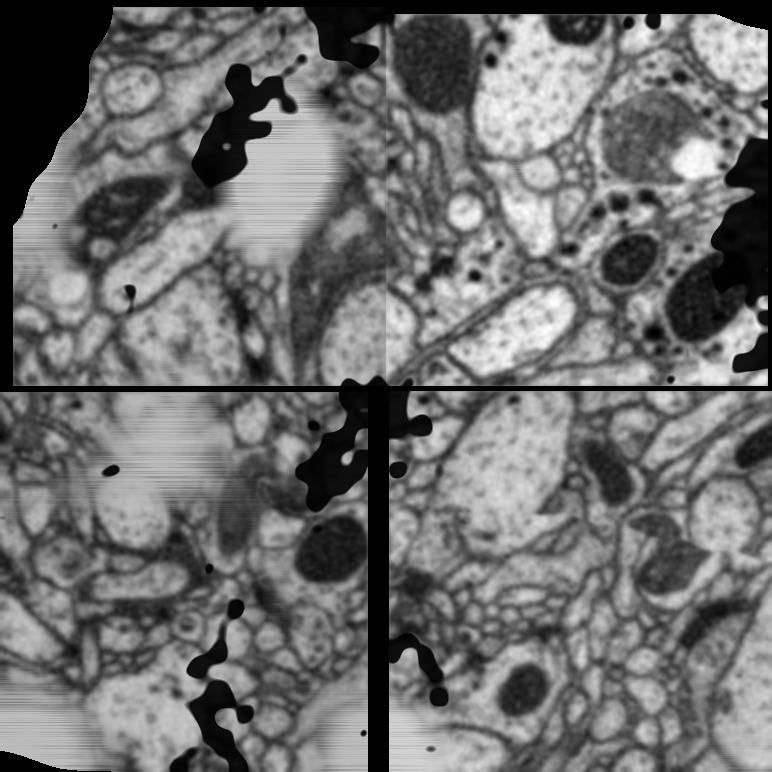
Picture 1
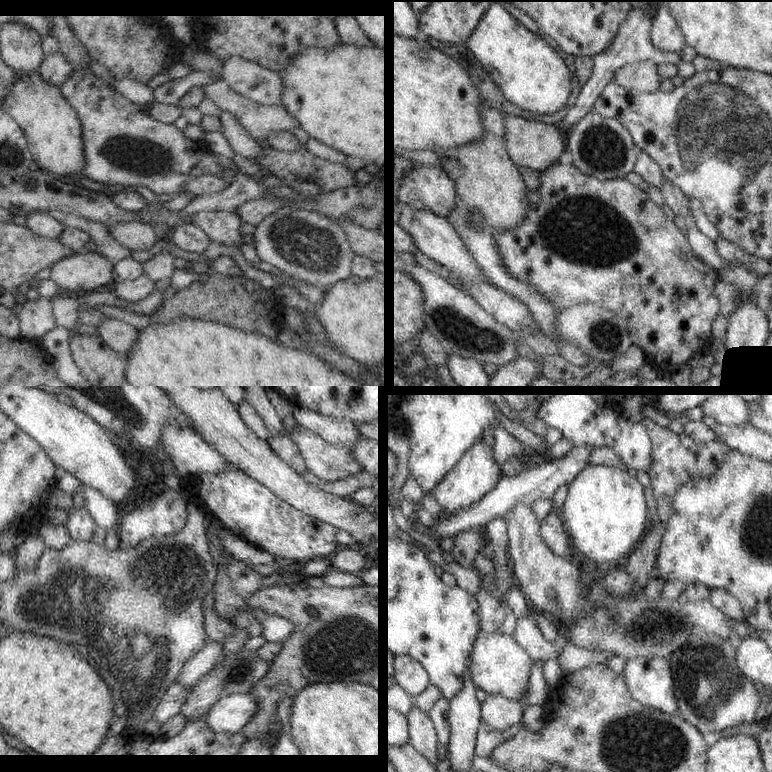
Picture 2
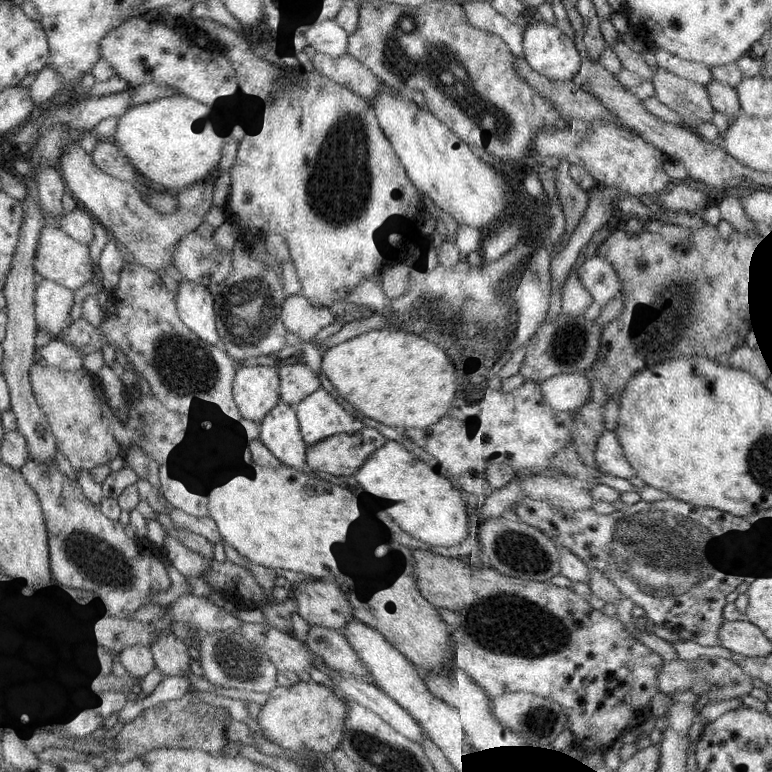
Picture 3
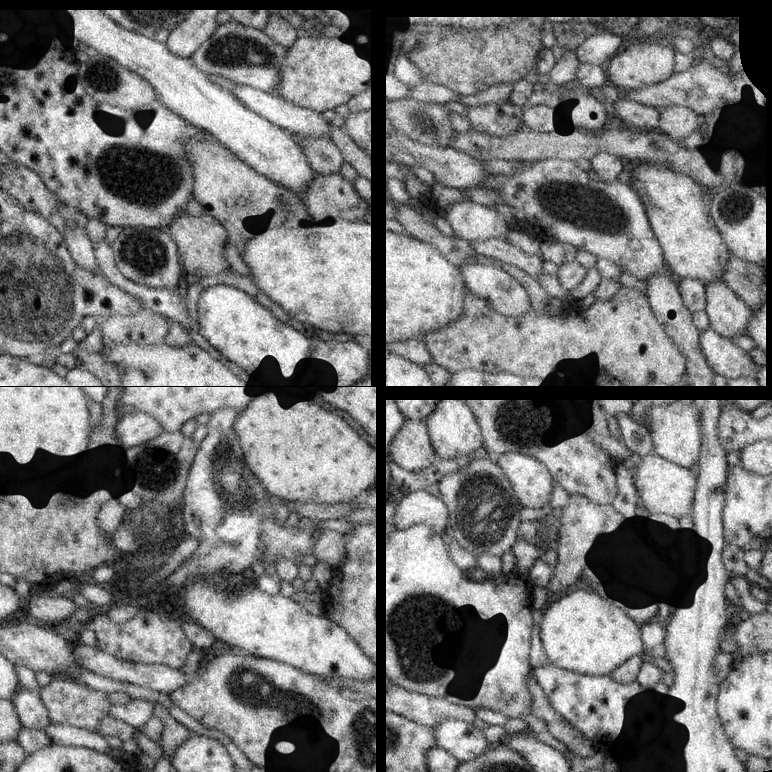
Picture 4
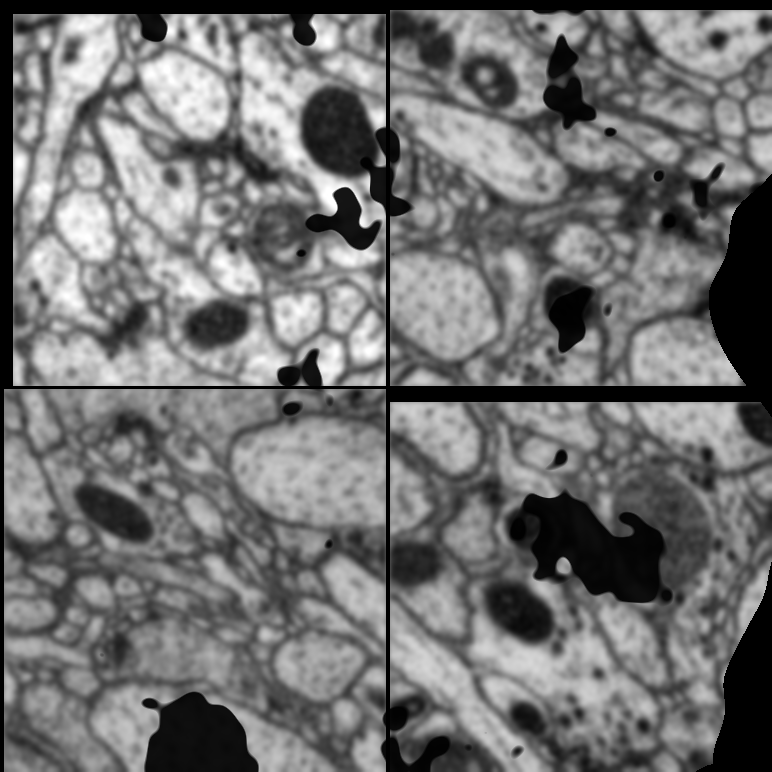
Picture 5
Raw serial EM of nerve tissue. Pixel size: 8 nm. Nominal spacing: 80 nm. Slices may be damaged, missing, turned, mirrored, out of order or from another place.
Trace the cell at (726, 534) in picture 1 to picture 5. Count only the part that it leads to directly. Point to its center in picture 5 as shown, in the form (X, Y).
(314, 665)

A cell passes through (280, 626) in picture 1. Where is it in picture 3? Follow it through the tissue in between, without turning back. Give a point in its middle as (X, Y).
(55, 302)

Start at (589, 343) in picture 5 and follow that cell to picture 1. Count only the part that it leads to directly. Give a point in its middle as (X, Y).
(465, 212)

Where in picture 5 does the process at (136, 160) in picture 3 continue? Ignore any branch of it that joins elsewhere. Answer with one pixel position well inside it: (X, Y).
(192, 98)

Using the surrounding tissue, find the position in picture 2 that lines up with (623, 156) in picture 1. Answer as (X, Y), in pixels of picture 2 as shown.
(696, 112)

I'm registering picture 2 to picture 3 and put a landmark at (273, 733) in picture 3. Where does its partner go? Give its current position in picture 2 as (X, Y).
(345, 333)

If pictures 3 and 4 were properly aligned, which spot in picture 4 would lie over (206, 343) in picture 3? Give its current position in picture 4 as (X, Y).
(516, 455)

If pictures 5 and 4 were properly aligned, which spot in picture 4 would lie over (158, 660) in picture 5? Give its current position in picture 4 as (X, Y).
(493, 42)

